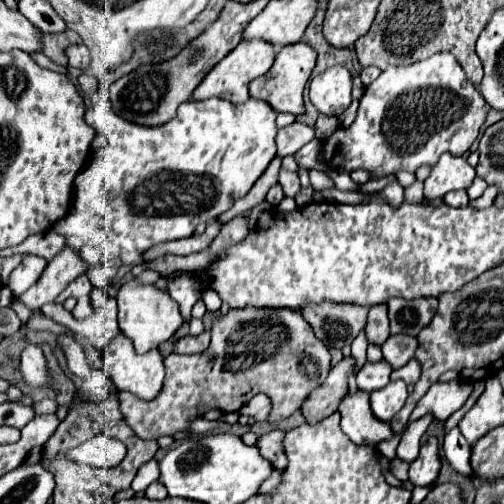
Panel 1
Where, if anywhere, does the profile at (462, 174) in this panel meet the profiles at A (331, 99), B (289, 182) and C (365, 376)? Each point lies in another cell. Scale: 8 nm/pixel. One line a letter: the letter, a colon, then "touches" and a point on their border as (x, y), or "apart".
A: apart
B: apart
C: apart

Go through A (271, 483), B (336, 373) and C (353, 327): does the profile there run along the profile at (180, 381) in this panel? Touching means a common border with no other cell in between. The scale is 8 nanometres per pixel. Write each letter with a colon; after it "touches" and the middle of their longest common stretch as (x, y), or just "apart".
A: apart
B: touches (316, 388)
C: touches (312, 329)

